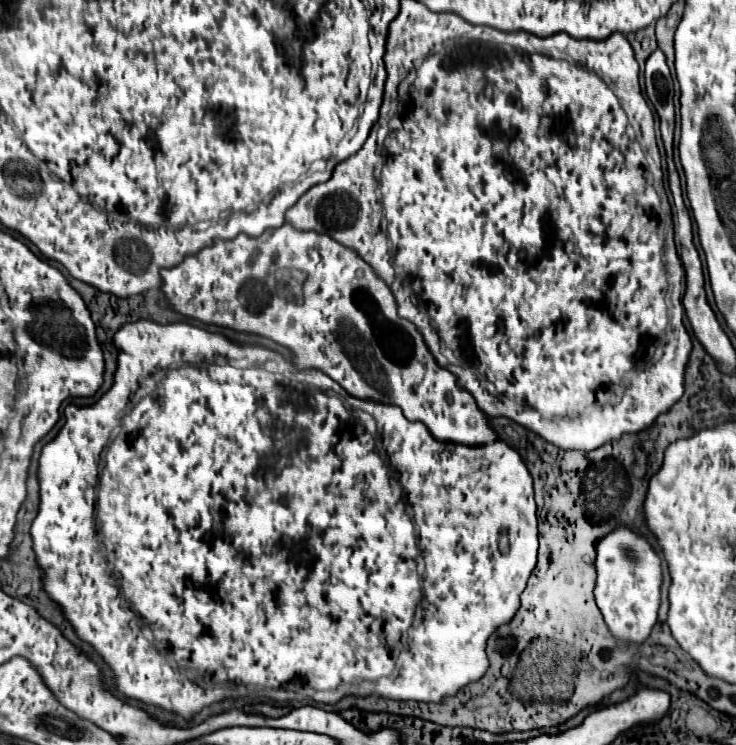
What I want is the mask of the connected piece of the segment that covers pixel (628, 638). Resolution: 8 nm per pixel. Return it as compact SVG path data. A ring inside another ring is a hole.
M618 524L596 544L596 588L594 598L610 632L624 642L642 644L658 620L662 586L662 560L652 544L630 526Z

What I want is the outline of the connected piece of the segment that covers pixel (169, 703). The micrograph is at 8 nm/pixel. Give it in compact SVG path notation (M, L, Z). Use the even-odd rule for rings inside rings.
M138 320L138 322L132 322L132 324L126 324L126 326L122 326L122 328L120 328L120 330L118 330L118 334L116 334L116 336L114 336L114 346L116 346L116 348L118 348L118 352L120 352L120 354L118 354L118 370L116 370L116 378L114 378L114 386L112 386L112 388L110 388L110 390L108 390L108 392L106 392L106 394L104 394L104 396L102 396L102 398L100 398L100 400L98 400L98 402L96 402L96 404L94 404L94 406L88 406L88 408L76 408L76 406L68 406L68 408L66 408L66 424L64 424L64 428L62 428L62 430L60 430L60 432L58 432L58 436L56 436L56 438L54 438L54 440L52 440L52 442L50 442L50 444L46 444L46 446L44 446L44 450L42 450L42 456L40 456L40 468L38 468L38 476L40 476L40 512L38 512L38 516L36 516L36 520L34 520L34 524L32 524L32 538L34 538L34 552L36 552L36 556L38 556L38 564L42 564L42 570L44 570L44 584L46 584L46 590L48 590L48 592L50 592L50 598L54 598L54 600L56 600L56 602L58 602L58 604L60 604L60 606L62 606L62 608L64 608L64 614L66 614L66 618L68 618L68 620L70 620L70 622L72 622L72 626L74 626L74 630L76 630L76 634L78 634L78 636L80 636L80 638L82 638L82 640L84 640L84 642L88 642L88 644L92 644L92 646L94 646L94 648L96 648L96 652L98 652L98 654L100 654L100 656L102 656L102 658L104 658L104 660L106 660L106 664L108 664L108 666L110 666L110 668L112 668L112 670L114 670L114 674L116 674L116 688L118 688L118 690L120 690L120 692L122 692L122 694L126 694L126 696L128 696L128 698L134 698L134 700L140 700L140 702L144 702L144 704L152 704L152 706L160 706L160 708L164 708L164 710L170 710L170 712L176 712L176 714L182 714L182 716L184 716L184 718L190 718L190 716L192 716L192 714L196 714L196 712L200 712L200 710L202 710L202 708L204 708L204 706L210 706L210 704L214 704L214 702L220 702L220 700L226 700L226 699L233 699L233 700L235 700L235 699L237 699L237 698L241 698L241 697L245 697L245 696L251 696L251 695L255 695L255 696L260 696L260 697L268 697L268 698L270 698L270 699L273 699L273 700L275 700L275 701L278 701L278 702L283 702L283 701L294 701L294 700L298 700L298 701L302 701L302 700L306 700L306 698L308 698L308 700L312 700L312 701L315 701L315 702L319 702L319 703L325 703L325 704L335 704L335 703L337 703L337 702L338 702L338 700L340 700L340 698L343 698L343 697L344 697L344 696L346 696L346 695L347 695L347 694L348 694L348 695L354 695L354 696L362 696L362 697L366 697L366 696L370 696L370 695L372 695L372 694L373 694L373 695L379 695L379 696L386 696L386 698L394 698L394 700L416 700L416 702L438 702L438 700L442 700L442 698L446 698L446 696L454 696L454 692L458 692L458 688L462 688L462 686L466 686L466 684L468 684L468 682L474 682L474 680L480 680L480 678L482 678L482 676L484 676L484 672L486 672L486 668L488 668L488 658L486 658L486 652L484 652L484 650L486 650L486 640L488 640L488 636L490 636L490 634L492 634L492 632L494 632L494 628L498 628L498 626L502 626L502 624L506 624L506 622L508 622L508 620L512 620L512 616L514 616L514 614L516 614L516 610L518 610L518 606L520 606L520 594L522 594L522 590L524 590L524 586L526 586L526 580L528 580L528 576L530 576L530 572L532 572L532 570L534 570L534 566L536 566L536 563L537 563L537 553L538 553L538 518L537 518L537 505L536 505L536 502L534 502L534 490L532 490L532 476L530 476L530 472L528 472L528 468L526 468L526 464L524 464L524 460L522 460L522 458L520 458L520 454L518 454L518 452L516 452L516 450L514 450L514 448L512 448L512 446L508 446L508 444L506 444L506 442L504 442L504 440L496 440L496 442L492 442L492 444L484 444L484 446L476 446L476 448L470 448L470 446L464 446L464 444L444 444L444 442L438 442L438 440L434 440L434 438L432 438L432 436L430 436L430 432L428 432L428 428L426 428L426 426L424 426L424 424L422 424L422 422L410 422L410 420L406 420L406 418L404 418L404 414L402 414L402 412L400 412L400 408L394 408L394 406L386 406L386 404L372 404L372 402L366 402L366 400L358 400L358 398L350 398L350 396L348 396L348 392L346 392L346 394L344 394L344 400L346 400L346 406L348 406L348 408L352 408L352 410L364 410L364 412L368 412L368 414L370 414L370 416L372 416L372 418L374 418L374 422L376 422L376 430L378 430L378 438L380 438L380 440L382 440L382 444L384 444L384 452L386 452L386 460L388 460L388 464L390 464L390 466L392 466L392 468L390 468L390 466L388 466L388 464L386 464L386 460L382 460L382 452L378 452L378 438L376 438L376 436L374 436L374 434L368 434L368 432L364 432L364 430L362 430L362 432L360 432L360 434L358 434L358 432L356 432L356 430L350 430L350 428L348 428L348 418L350 418L350 414L348 414L348 408L346 408L346 406L344 406L344 400L342 400L342 398L340 398L340 396L336 396L336 394L324 394L324 392L318 392L318 390L308 390L308 392L307 392L307 390L306 390L306 387L298 387L298 369L297 369L297 368L296 368L296 367L295 367L295 366L294 366L294 364L292 364L292 362L290 362L290 360L286 360L286 358L285 358L285 357L284 357L284 356L283 356L283 355L282 355L282 354L280 354L280 353L278 353L278 352L274 352L274 351L272 351L272 350L269 350L269 349L267 349L267 348L264 348L264 347L262 347L262 346L238 346L238 344L234 344L234 342L230 342L230 340L226 340L226 338L224 338L224 336L222 336L222 334L210 334L210 332L206 332L206 330L202 330L202 328L198 328L198 326L192 326L192 324L186 324L186 322L180 322L180 324L168 324L168 326L160 326L160 324L156 324L156 322L152 322L152 320ZM218 356L226 356L226 360L230 360L230 364L232 364L232 366L236 366L236 368L232 368L232 366L230 366L230 364L204 364L204 362L200 362L200 364L196 364L196 358L202 358L202 360L218 360ZM156 370L166 370L166 380L164 380L164 382L160 382L160 384L158 384L158 388L156 388L156 390L154 390L154 392L152 392L152 394L148 394L148 396L146 396L146 398L142 398L142 400L140 400L140 402L138 402L138 404L136 404L136 406L134 406L134 408L132 408L132 410L130 410L130 412L128 412L128 414L126 414L126 416L124 416L124 414L125 414L125 411L126 411L126 408L127 408L127 407L128 407L128 405L127 405L127 404L128 404L128 402L129 402L129 404L130 404L130 403L131 403L131 400L130 400L130 399L131 399L131 398L132 398L132 394L134 394L134 392L136 392L136 390L138 390L138 388L140 388L140 384L142 384L142 380L144 380L144 378L148 378L148 376L150 376L150 374L152 374L152 372L156 372ZM123 416L124 416L124 426L122 426L122 434L120 434L120 436L118 436L118 438L116 438L116 442L114 442L114 444L112 444L112 446L110 446L110 450L108 450L108 454L106 454L106 466L104 466L104 470L102 470L102 476L100 476L100 486L98 486L98 500L96 500L96 512L94 512L94 490L96 490L96 476L98 476L98 456L100 456L100 452L102 452L102 450L104 450L104 446L106 446L106 444L108 444L108 440L110 440L110 434L112 434L112 430L114 430L114 428L116 428L116 427L117 427L117 426L121 426L121 425L122 425L122 418L123 418ZM500 538L508 538L508 540L510 540L510 542L508 542L508 550L502 550L502 548L500 548L500 546L498 546L498 542L500 542Z

